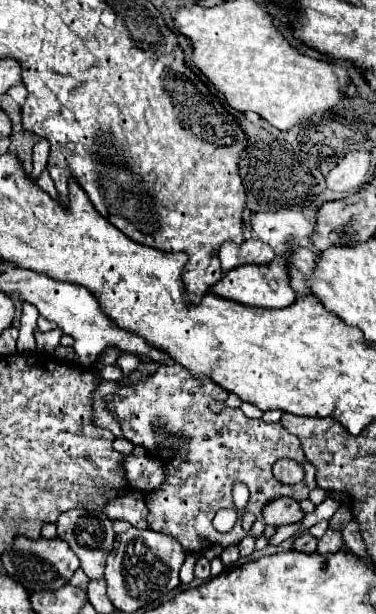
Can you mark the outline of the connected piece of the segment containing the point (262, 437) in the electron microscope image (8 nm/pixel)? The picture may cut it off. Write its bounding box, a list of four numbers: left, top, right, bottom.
[105,361,315,551]

